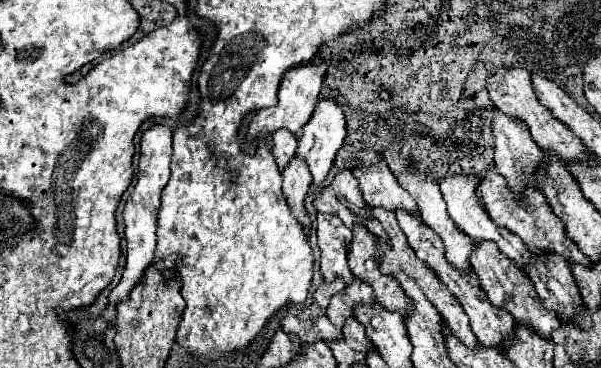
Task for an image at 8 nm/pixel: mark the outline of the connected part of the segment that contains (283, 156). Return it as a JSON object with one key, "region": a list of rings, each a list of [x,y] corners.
{"region":[[[279,129],[279,131],[271,137],[271,143],[273,143],[275,163],[277,163],[279,171],[283,171],[283,169],[291,163],[291,159],[295,157],[297,139],[295,139],[287,129]]]}

